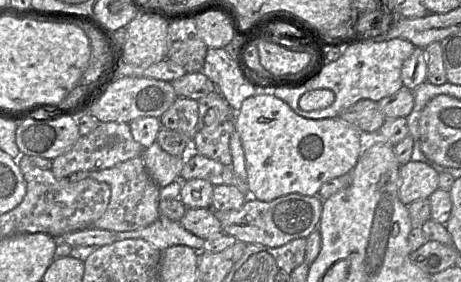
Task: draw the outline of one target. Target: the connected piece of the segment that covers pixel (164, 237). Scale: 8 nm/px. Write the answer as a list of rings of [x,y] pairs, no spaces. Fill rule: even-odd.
[[[164,215],[151,225],[133,231],[115,232],[118,240],[143,239],[159,251],[174,245],[185,245],[201,252],[205,240],[187,231],[180,222],[168,219]]]

